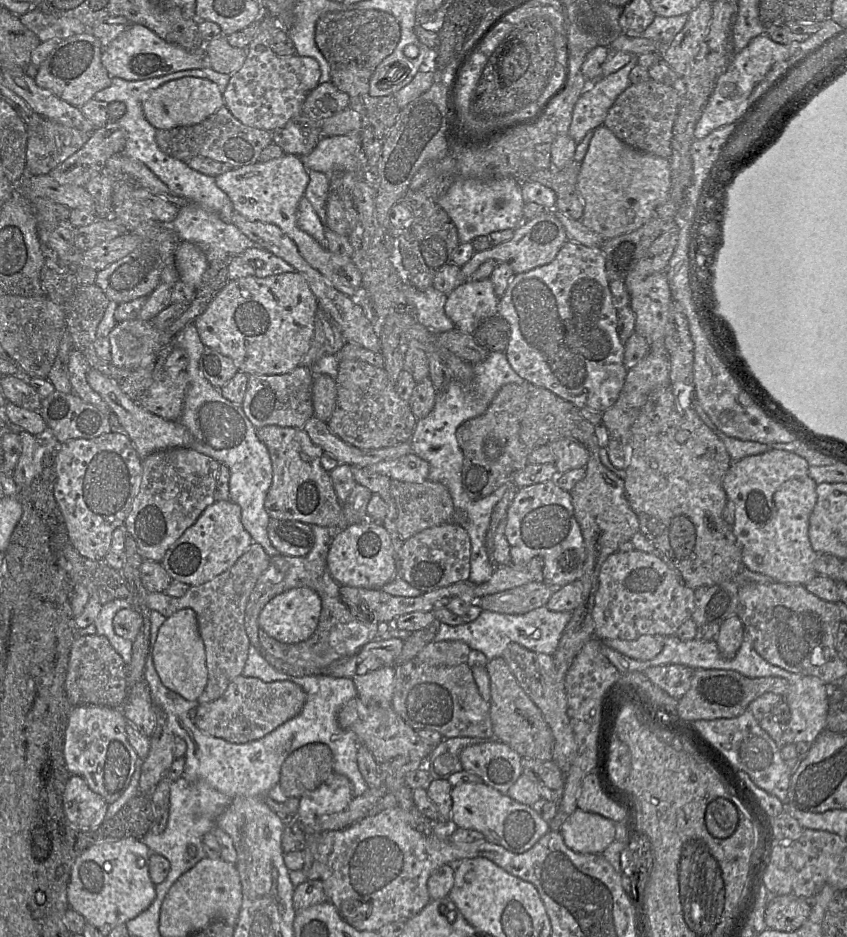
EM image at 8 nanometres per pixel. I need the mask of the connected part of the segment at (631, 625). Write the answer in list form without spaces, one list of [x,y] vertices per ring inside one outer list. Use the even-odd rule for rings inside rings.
[[[636,549],[616,551],[607,557],[600,569],[592,611],[594,635],[598,639],[621,640],[635,640],[642,635],[676,635],[678,628],[692,616],[695,606],[694,590],[685,586],[661,557]]]

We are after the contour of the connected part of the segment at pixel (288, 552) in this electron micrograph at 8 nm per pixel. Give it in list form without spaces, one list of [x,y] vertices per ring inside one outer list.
[[[271,519],[268,536],[272,545],[285,556],[305,557],[315,544],[311,526],[298,521]]]

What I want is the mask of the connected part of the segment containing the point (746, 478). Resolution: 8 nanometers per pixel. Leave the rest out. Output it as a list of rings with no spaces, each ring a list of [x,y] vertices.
[[[772,449],[732,462],[722,481],[727,504],[732,504],[734,508],[732,529],[741,548],[743,565],[753,572],[771,577],[775,582],[805,586],[818,575],[814,566],[817,552],[808,536],[809,518],[817,501],[817,484],[809,477],[808,468],[802,457]]]

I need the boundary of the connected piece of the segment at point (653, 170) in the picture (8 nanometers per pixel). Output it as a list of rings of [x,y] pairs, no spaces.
[[[604,125],[599,126],[593,131],[577,180],[577,188],[584,203],[581,222],[603,240],[633,232],[645,225],[658,207],[668,200],[670,185],[669,159],[638,151],[619,140]]]

